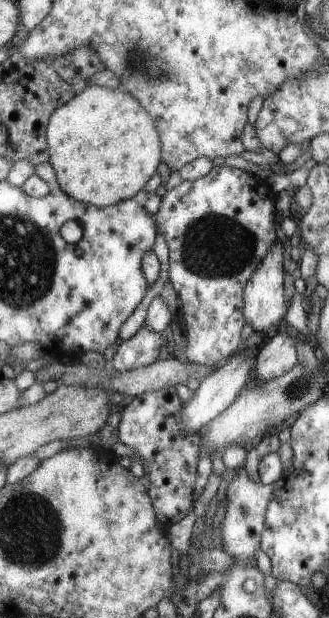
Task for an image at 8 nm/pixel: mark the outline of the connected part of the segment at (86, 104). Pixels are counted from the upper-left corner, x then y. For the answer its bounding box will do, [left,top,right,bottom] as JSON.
[45,85,161,207]

